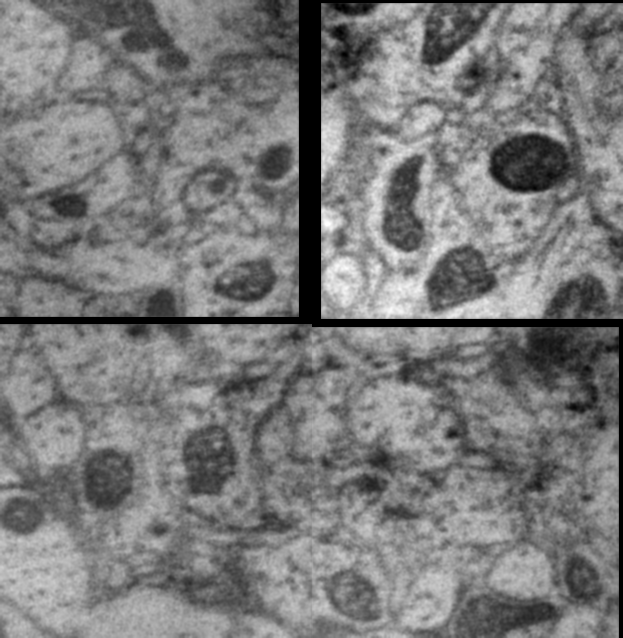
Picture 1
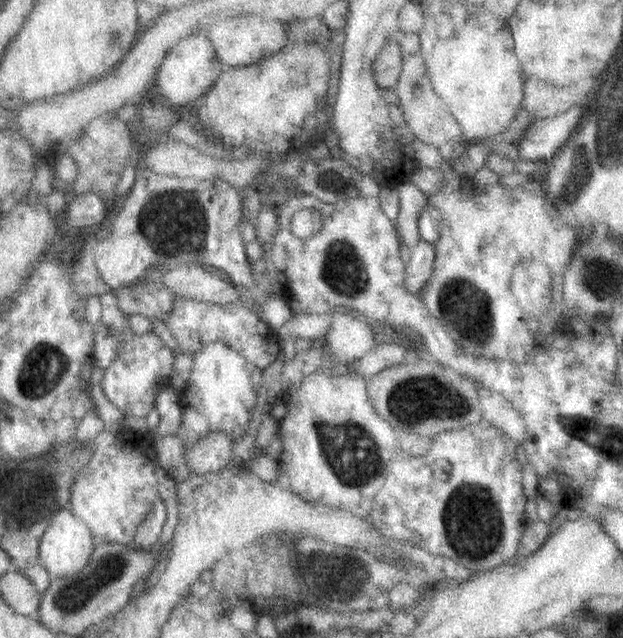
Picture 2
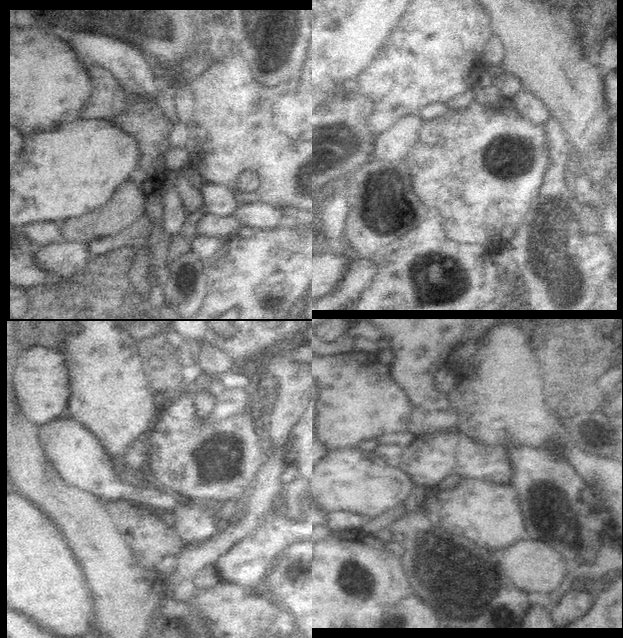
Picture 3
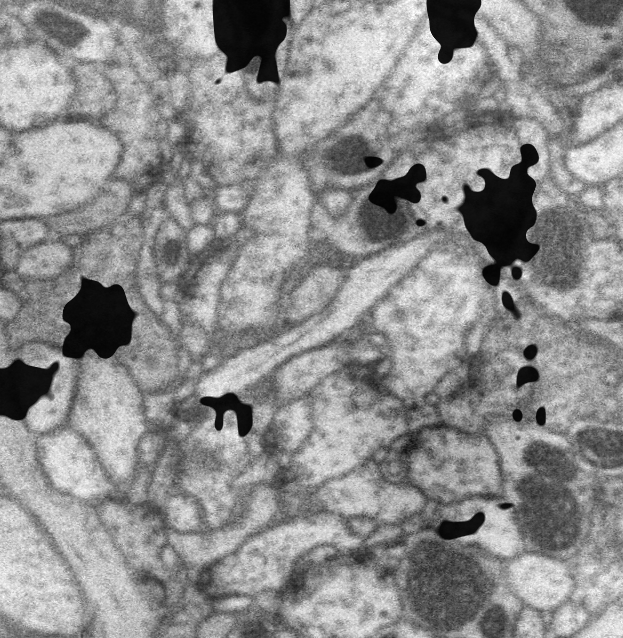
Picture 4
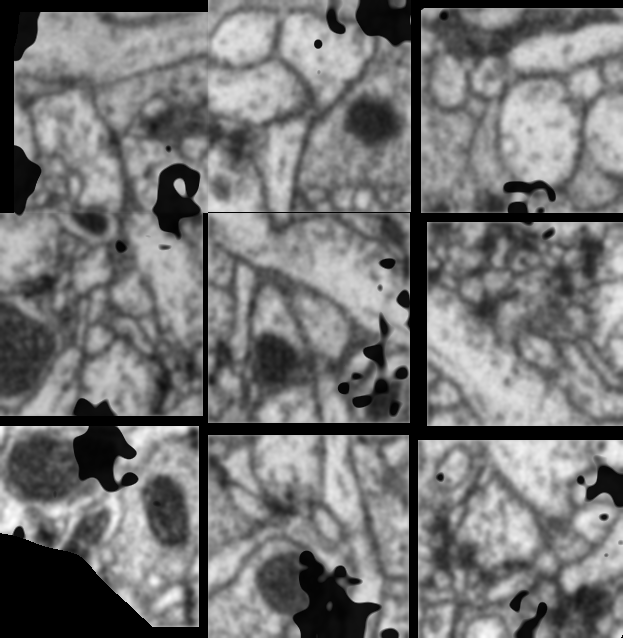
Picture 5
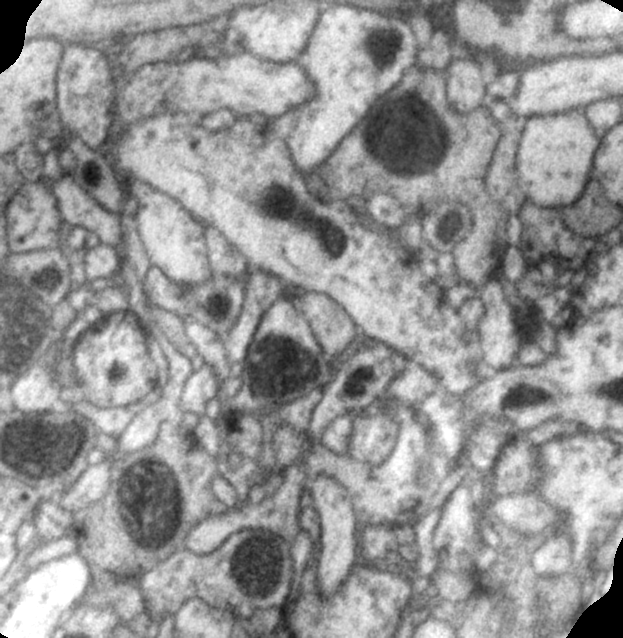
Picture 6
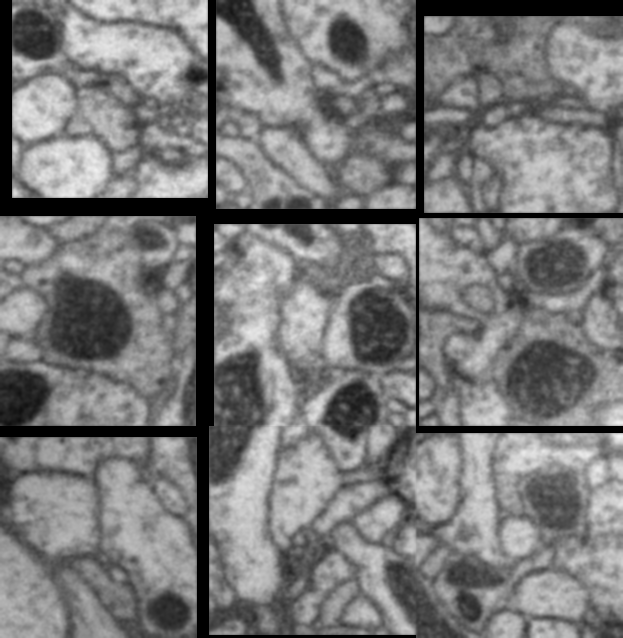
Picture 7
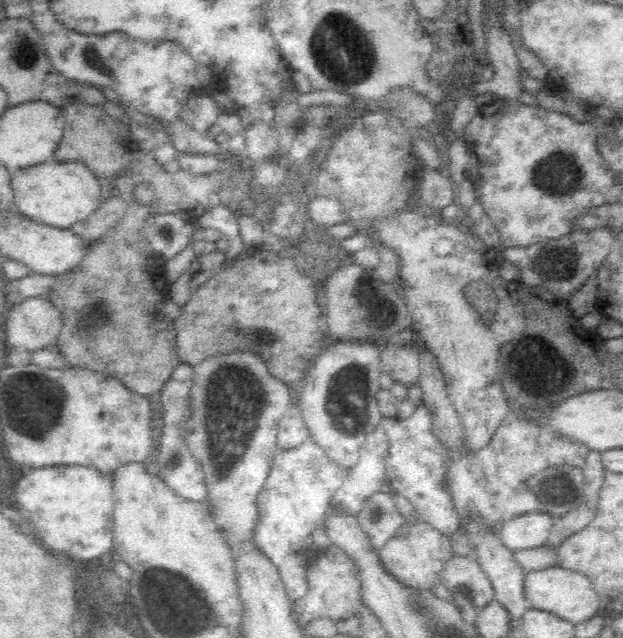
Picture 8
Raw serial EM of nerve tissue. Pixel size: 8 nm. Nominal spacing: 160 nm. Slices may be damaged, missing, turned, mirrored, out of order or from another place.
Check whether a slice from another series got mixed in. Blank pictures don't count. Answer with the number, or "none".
none

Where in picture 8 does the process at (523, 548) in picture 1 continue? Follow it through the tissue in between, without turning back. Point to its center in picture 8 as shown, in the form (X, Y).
(570, 594)

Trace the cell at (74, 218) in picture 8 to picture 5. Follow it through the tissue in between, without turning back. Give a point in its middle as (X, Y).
(540, 129)

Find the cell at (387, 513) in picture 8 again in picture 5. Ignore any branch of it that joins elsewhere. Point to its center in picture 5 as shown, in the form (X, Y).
(96, 268)

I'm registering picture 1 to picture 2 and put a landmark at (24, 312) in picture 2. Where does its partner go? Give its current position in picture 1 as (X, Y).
(298, 611)

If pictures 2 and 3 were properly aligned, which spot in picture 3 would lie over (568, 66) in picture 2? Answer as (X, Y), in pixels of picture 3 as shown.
(74, 67)

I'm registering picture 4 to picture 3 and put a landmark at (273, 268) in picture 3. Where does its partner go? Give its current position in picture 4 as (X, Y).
(263, 258)

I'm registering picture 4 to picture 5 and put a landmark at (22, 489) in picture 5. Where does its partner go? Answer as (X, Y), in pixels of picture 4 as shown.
(577, 522)

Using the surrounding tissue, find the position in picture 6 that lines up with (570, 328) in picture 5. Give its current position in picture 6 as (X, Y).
(556, 354)

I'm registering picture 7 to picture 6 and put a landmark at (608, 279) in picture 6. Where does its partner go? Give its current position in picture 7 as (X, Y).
(149, 60)

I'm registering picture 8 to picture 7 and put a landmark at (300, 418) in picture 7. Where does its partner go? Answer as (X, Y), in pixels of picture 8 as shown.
(294, 407)

